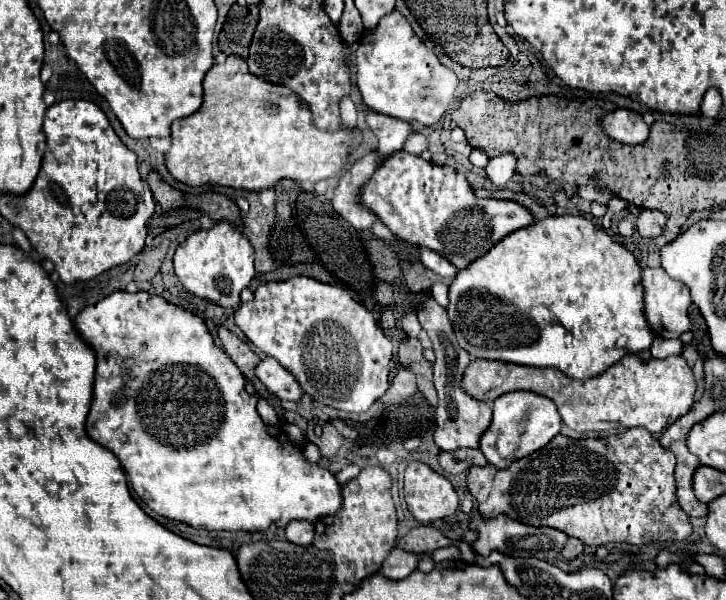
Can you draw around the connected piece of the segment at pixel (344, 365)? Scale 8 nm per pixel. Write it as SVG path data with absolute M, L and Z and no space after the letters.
M295 276L285 282L261 284L255 290L251 302L241 304L235 310L235 324L243 330L247 340L263 354L279 360L301 384L301 388L319 404L345 412L367 412L369 406L379 400L389 388L389 360L391 342L377 326L373 314L359 302L355 302L343 286L323 284L307 276Z

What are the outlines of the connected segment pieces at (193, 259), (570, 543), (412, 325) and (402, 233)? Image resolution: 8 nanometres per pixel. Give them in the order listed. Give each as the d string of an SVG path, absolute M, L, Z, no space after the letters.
M217 222L211 230L199 230L191 234L175 250L173 262L175 274L187 292L225 308L237 308L241 304L239 294L255 276L253 246L247 236L243 236L229 222Z
M567 538L565 550L563 550L563 558L573 560L573 558L577 558L581 552L583 552L583 542L577 542L577 538Z
M413 312L403 318L403 330L405 330L408 337L413 338L416 338L417 334L421 332L421 324L419 324L419 320L417 320L417 316Z
M399 150L387 156L363 186L363 202L401 240L425 246L447 258L457 270L491 250L507 234L533 222L527 208L509 200L477 198L465 174Z

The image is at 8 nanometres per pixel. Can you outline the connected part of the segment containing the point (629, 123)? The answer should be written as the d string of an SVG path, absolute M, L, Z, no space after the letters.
M611 110L601 116L601 130L621 144L641 144L649 136L649 126L643 122L643 116L633 110Z

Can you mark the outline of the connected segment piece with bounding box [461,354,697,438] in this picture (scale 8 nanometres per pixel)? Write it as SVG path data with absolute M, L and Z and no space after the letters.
M627 354L603 374L589 380L573 380L557 368L525 368L519 364L505 364L495 360L473 360L463 374L461 388L477 400L493 402L501 394L513 390L529 390L547 396L555 402L561 420L575 432L601 432L615 428L645 428L653 438L661 438L669 420L689 412L695 396L695 378L691 366L683 356L669 356L665 360L639 358Z

